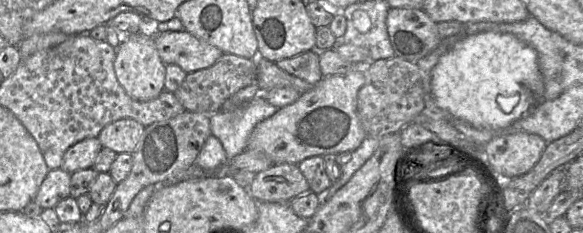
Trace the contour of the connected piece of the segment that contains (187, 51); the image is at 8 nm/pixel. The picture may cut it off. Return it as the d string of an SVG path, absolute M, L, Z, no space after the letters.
M185 29L158 32L153 39L161 60L180 66L186 73L210 67L224 54Z

